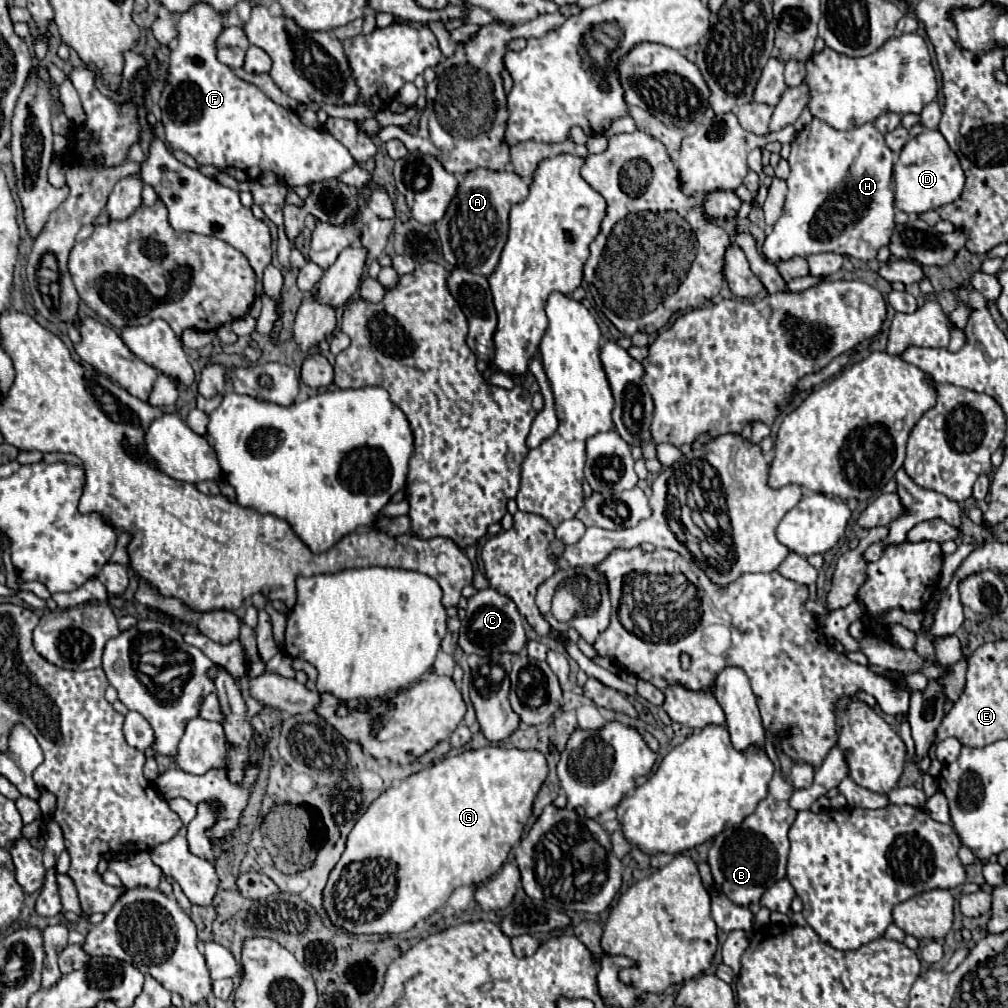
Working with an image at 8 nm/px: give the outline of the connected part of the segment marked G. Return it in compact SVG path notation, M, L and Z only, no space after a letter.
M489 745L439 759L431 767L391 785L355 823L341 859L329 873L323 889L323 909L331 923L355 935L403 933L443 907L457 887L489 879L501 869L509 849L521 839L533 799L547 779L547 771L545 755L539 751Z

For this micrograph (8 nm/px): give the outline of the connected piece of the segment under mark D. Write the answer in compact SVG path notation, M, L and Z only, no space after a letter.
M925 129L907 145L899 155L899 163L893 165L895 183L895 207L907 215L921 215L955 201L965 185L965 173L959 165L957 155L949 149L945 137L935 129Z

